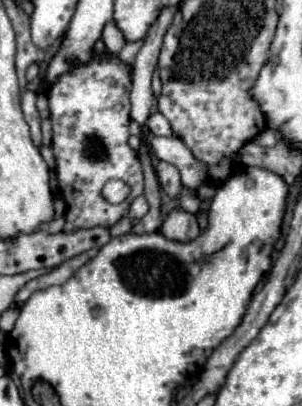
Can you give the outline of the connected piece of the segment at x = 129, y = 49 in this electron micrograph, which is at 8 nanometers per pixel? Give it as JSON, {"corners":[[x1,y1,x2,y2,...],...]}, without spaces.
{"corners":[[144,40,136,41,133,43,126,43,123,49,118,53,119,59,128,65,133,65,135,57,139,49,142,47,143,43]]}

